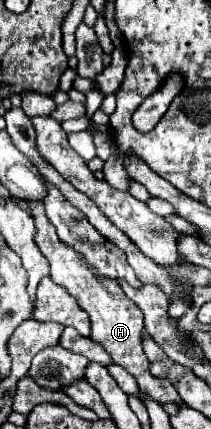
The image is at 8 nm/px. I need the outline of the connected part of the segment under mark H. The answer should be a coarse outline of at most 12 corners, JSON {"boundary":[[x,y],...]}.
{"boundary":[[26,200],[50,278],[88,312],[90,338],[142,392],[182,404],[150,374],[142,312],[64,244],[42,200]]}

